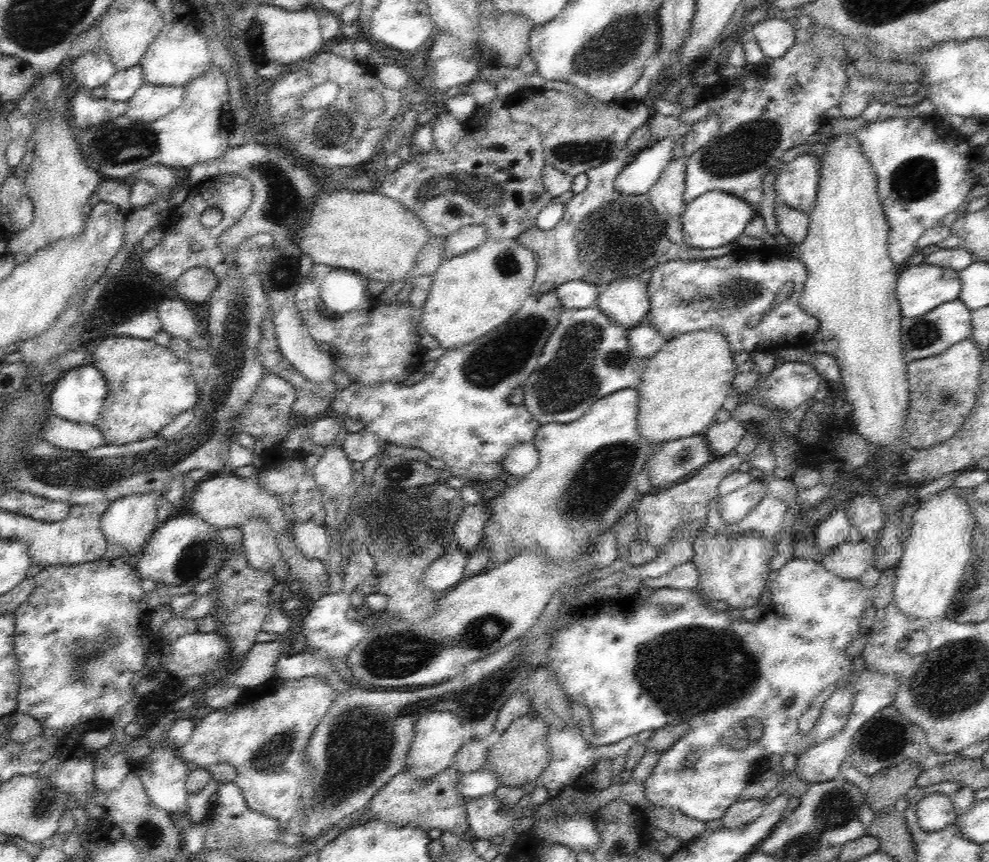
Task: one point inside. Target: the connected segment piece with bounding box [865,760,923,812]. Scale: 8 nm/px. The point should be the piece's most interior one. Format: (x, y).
(888, 785)

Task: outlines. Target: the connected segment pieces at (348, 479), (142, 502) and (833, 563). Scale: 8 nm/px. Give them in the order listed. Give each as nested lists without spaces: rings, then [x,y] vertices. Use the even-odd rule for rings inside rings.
[[[330,444],[313,468],[316,486],[332,500],[354,496],[350,489],[354,473],[351,464],[343,445]]]
[[[138,492],[122,496],[109,504],[108,510],[101,518],[102,532],[105,532],[106,539],[110,545],[116,544],[124,547],[128,551],[128,556],[132,561],[141,553],[142,548],[152,537],[152,533],[161,525],[157,518],[157,498],[160,494],[155,492]]]
[[[853,538],[842,542],[825,555],[821,564],[835,576],[846,580],[859,580],[869,567],[875,565],[875,541]]]

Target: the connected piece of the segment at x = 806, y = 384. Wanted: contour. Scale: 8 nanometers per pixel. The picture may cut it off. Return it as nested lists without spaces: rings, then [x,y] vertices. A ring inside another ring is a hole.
[[[802,360],[785,362],[779,367],[776,367],[770,375],[761,376],[758,386],[752,391],[738,395],[739,404],[746,404],[746,402],[753,402],[754,404],[762,404],[774,409],[785,408],[785,410],[792,410],[806,400],[813,398],[818,390],[818,382],[820,377],[816,369],[811,363]]]

